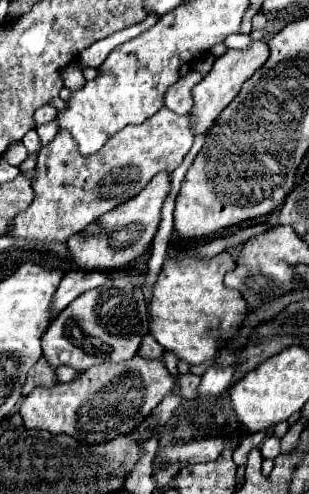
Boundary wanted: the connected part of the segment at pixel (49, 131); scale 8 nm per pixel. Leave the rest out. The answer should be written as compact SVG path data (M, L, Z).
M50 121L50 123L46 123L46 125L40 125L40 127L36 127L36 131L38 131L38 135L40 135L40 141L42 141L42 145L46 145L54 135L56 135L56 125Z

